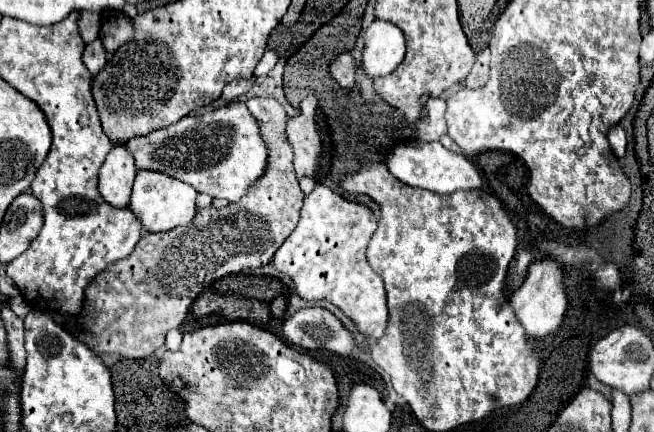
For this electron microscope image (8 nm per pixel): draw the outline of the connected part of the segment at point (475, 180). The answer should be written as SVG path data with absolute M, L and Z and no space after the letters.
M438 141L398 143L392 148L392 153L391 150L389 151L385 162L388 163L390 173L410 187L422 187L422 189L430 189L436 193L452 193L452 191L460 191L460 189L480 189L482 187L482 175L480 175L476 163L466 155L458 155L458 153L446 149Z

